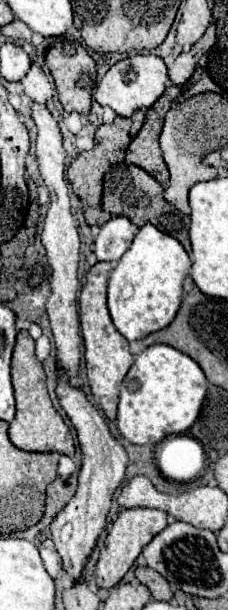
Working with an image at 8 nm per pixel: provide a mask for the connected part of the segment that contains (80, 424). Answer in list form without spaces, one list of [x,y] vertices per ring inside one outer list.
[[[60,378],[56,394],[58,394],[58,400],[60,400],[62,408],[66,410],[68,418],[72,420],[72,424],[78,432],[78,440],[80,440],[84,460],[82,460],[82,468],[80,468],[80,476],[78,476],[76,496],[54,518],[50,528],[52,528],[54,546],[62,556],[64,570],[70,574],[72,580],[78,580],[82,576],[86,560],[90,558],[90,554],[96,546],[96,538],[100,536],[100,532],[106,526],[106,514],[110,510],[114,490],[124,480],[126,466],[128,466],[128,456],[126,456],[126,450],[118,444],[118,440],[110,434],[104,418],[88,402],[88,398],[82,390],[72,390],[72,386],[68,386],[68,382],[64,382],[64,378]]]

